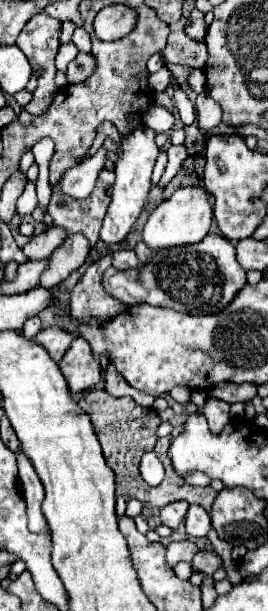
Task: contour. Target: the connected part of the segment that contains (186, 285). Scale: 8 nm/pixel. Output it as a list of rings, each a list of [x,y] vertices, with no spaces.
[[[208,233],[194,245],[154,251],[152,259],[136,269],[116,271],[112,267],[104,273],[104,289],[128,307],[146,303],[152,307],[170,307],[174,311],[200,315],[210,315],[226,307],[242,285],[246,285],[246,271],[236,261],[234,245],[216,233]]]

